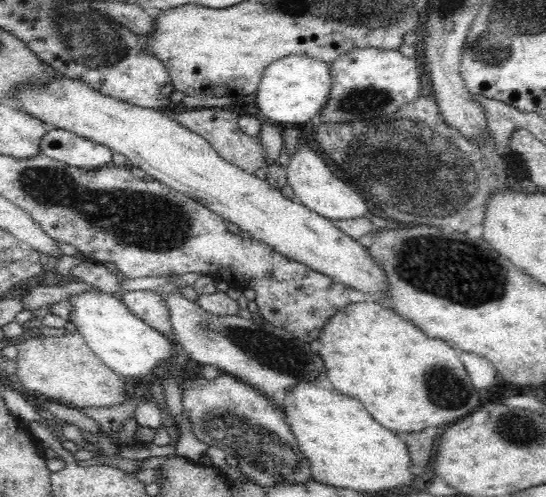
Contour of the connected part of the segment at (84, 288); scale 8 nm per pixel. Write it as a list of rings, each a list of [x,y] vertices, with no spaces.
[[[70,281],[66,286],[32,286],[18,291],[17,296],[22,296],[24,301],[24,309],[31,311],[43,307],[43,305],[51,305],[57,302],[63,302],[69,296],[77,295],[81,292],[103,292],[94,289],[88,283]]]

